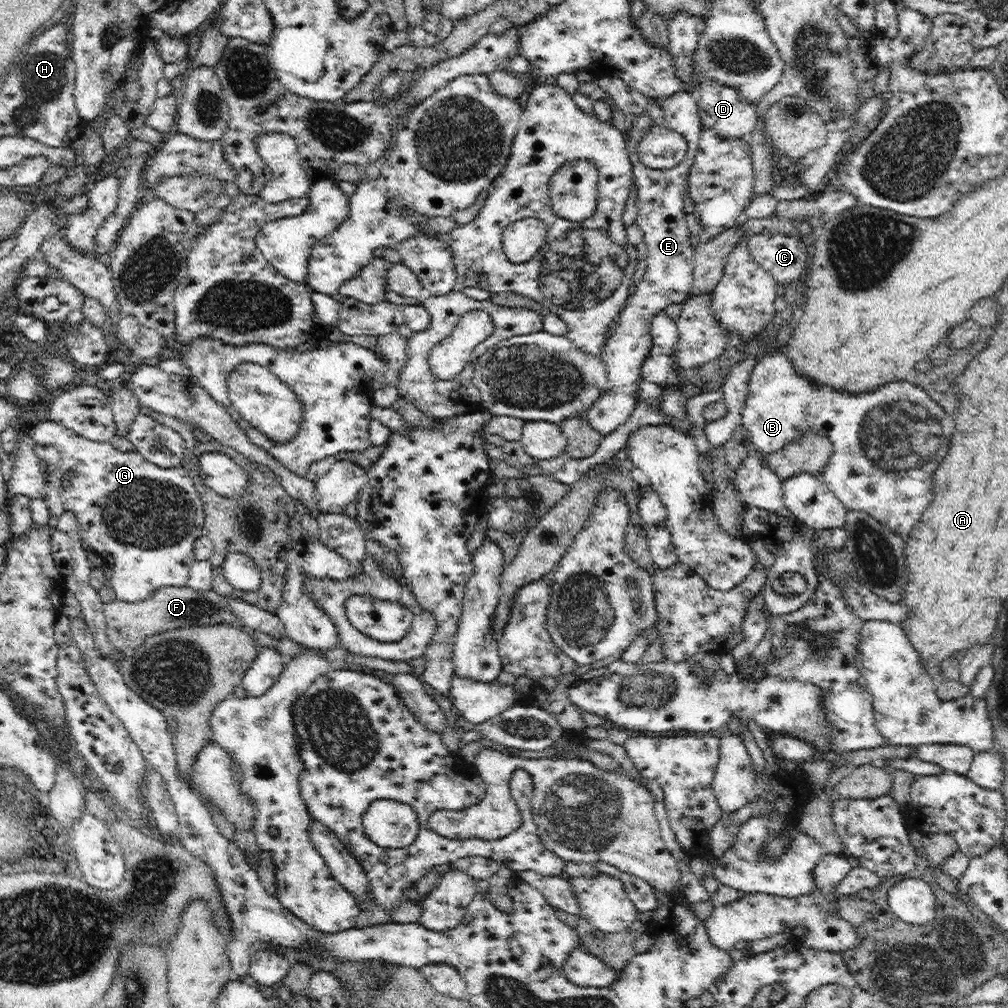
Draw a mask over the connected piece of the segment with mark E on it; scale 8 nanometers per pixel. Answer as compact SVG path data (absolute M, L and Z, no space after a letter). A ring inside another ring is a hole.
M680 90L666 100L655 100L655 102L663 112L666 126L686 137L688 150L684 160L672 168L648 168L640 162L637 142L643 130L651 125L651 117L647 112L640 113L632 119L633 128L625 133L625 147L631 160L633 185L637 190L635 223L644 234L648 257L643 279L635 285L634 293L620 313L618 325L606 340L601 352L601 359L608 371L609 389L594 402L594 406L586 415L592 429L603 436L615 432L620 425L623 425L637 406L638 381L642 378L641 364L652 346L651 320L658 313L664 312L664 308L669 304L684 303L693 281L695 241L685 219L684 194L688 189L688 176L696 153L699 151L699 138L703 129L698 114L697 96Z

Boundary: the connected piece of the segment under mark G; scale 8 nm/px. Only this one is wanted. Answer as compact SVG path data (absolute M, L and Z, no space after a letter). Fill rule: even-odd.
M142 406L140 408L140 413L146 413L150 415L150 417L154 417L154 420L162 423L163 425L176 430L176 432L180 433L182 439L185 441L187 450L182 462L181 466L177 468L164 469L158 467L156 464L150 463L148 460L145 460L137 451L132 452L121 452L120 450L116 450L114 446L110 442L95 442L85 438L84 436L76 435L72 430L65 428L64 425L53 421L50 418L46 418L45 421L40 420L39 423L33 426L28 426L27 430L30 432L32 438L34 438L34 451L36 455L42 461L42 464L45 464L44 474L46 481L46 489L47 489L47 499L46 503L48 504L50 514L52 516L58 516L63 510L71 510L76 514L76 518L78 519L80 530L79 533L83 540L85 540L92 548L92 550L97 554L100 558L104 560L104 563L112 568L112 579L109 585L116 592L117 598L123 600L128 603L136 603L140 602L140 600L146 600L154 590L158 590L158 588L162 588L162 586L184 586L187 584L189 580L189 571L191 570L191 566L195 561L194 554L194 545L196 539L204 534L204 521L205 514L203 511L203 503L198 495L198 492L193 485L192 477L190 476L190 468L188 468L188 462L194 458L199 452L194 452L196 448L200 448L201 446L198 443L198 440L194 438L193 432L191 432L190 427L184 423L184 421L176 418L175 416L168 416L160 414L155 410L151 410L146 406ZM66 474L69 474L72 477L70 480L70 484L63 484L61 482L62 477Z

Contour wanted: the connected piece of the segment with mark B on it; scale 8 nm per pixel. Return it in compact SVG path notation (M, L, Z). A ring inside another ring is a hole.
M778 352L761 358L752 370L741 424L750 432L755 452L763 456L780 451L807 433L826 434L834 454L822 468L820 476L828 489L846 509L864 511L895 533L907 535L934 496L932 476L944 460L954 432L954 416L932 400L912 378L892 381L863 393L850 393L812 383L808 377L796 373L786 354Z

